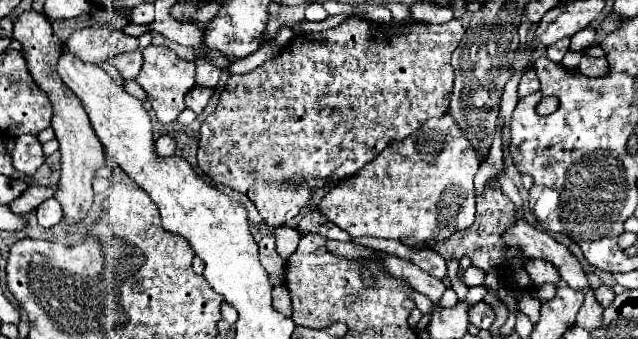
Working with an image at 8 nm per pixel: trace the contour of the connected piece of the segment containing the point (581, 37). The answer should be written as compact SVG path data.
M585 27L583 31L579 31L579 33L575 33L575 35L571 37L571 47L569 47L569 51L585 51L585 49L591 47L593 41L595 41L595 29Z

